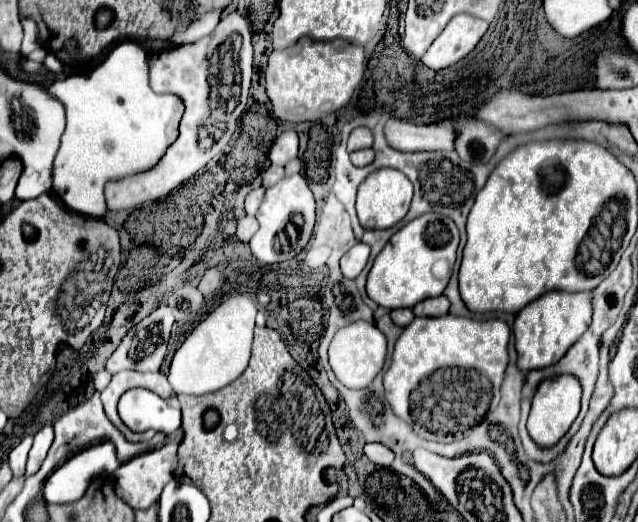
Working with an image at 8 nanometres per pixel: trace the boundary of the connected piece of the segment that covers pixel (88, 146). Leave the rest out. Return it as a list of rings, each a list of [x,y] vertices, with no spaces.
[[[110,55],[90,71],[72,73],[62,81],[54,81],[50,91],[66,107],[66,131],[54,159],[54,191],[72,211],[90,217],[102,217],[108,213],[104,183],[156,165],[156,161],[178,137],[178,123],[184,115],[184,103],[178,95],[156,95],[148,85],[146,73],[130,73],[126,69],[118,69],[116,59],[110,59]]]

